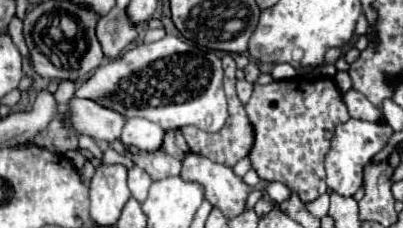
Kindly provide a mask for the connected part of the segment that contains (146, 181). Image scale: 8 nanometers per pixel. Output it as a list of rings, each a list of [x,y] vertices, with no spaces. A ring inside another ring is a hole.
[[[133,167],[129,171],[129,191],[131,191],[131,197],[137,199],[139,203],[143,203],[147,193],[149,193],[149,187],[151,187],[151,177],[143,169]]]

